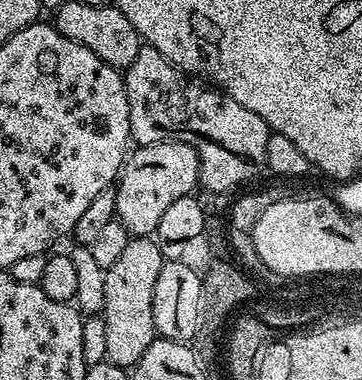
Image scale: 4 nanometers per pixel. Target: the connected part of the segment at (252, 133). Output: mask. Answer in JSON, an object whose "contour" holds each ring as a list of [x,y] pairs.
{"contour":[[[145,44],[138,51],[138,57],[123,74],[124,86],[128,92],[130,103],[131,140],[137,146],[153,145],[159,141],[177,141],[194,147],[200,160],[199,184],[205,190],[227,194],[227,189],[256,177],[266,165],[266,143],[268,142],[269,127],[254,111],[246,111],[242,103],[228,96],[219,88],[207,89],[199,85],[189,74],[177,65],[171,65],[153,45]]]}

